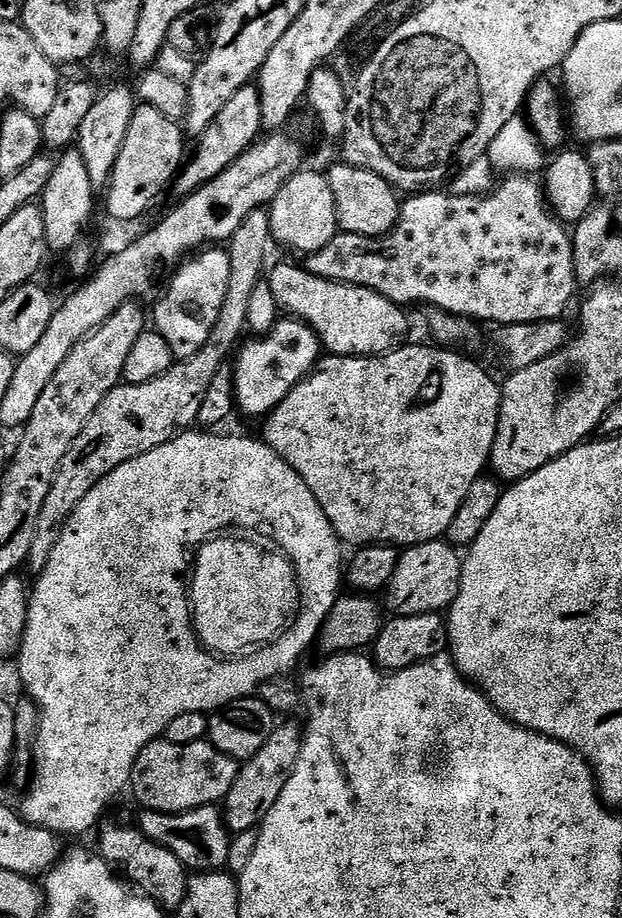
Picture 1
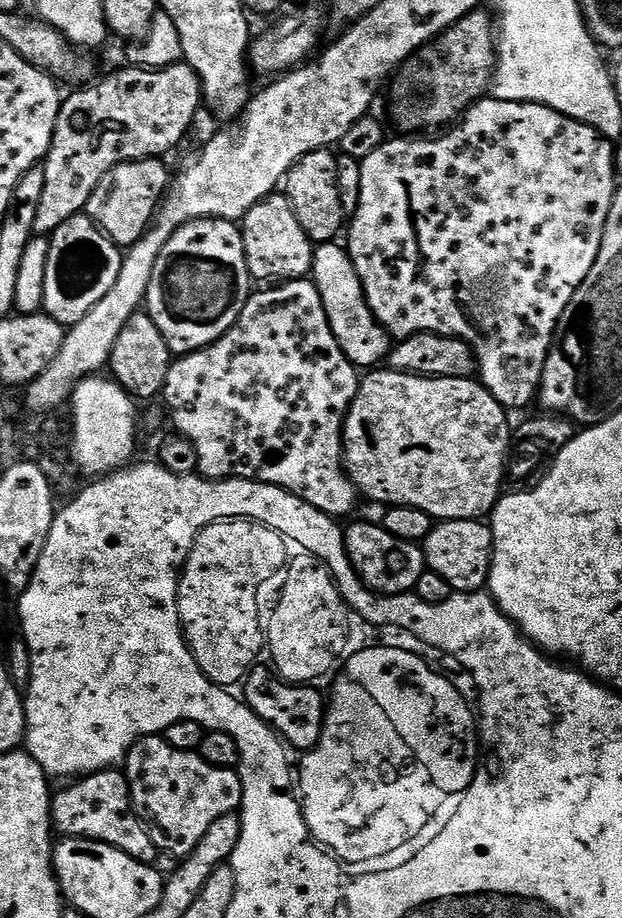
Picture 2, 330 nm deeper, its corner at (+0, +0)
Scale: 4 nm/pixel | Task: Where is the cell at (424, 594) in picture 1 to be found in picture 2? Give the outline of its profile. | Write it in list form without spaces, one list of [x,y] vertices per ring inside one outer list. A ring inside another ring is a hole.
[[[483,519],[442,520],[422,542],[427,571],[446,578],[453,593],[481,591],[487,585],[492,565],[492,530]]]

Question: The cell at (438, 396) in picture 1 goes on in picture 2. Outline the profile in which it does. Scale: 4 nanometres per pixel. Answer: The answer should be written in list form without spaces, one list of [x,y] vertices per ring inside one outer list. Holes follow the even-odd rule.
[[[372,370],[361,379],[354,402],[348,407],[348,415],[344,417],[344,470],[352,479],[357,493],[379,506],[414,506],[414,510],[422,510],[430,514],[433,521],[442,520],[478,520],[487,517],[496,507],[496,501],[502,495],[502,485],[506,479],[506,461],[508,445],[512,442],[513,429],[508,428],[509,413],[496,401],[494,394],[484,389],[484,385],[476,378],[434,378],[433,376],[411,376],[409,372],[393,372],[391,370]]]

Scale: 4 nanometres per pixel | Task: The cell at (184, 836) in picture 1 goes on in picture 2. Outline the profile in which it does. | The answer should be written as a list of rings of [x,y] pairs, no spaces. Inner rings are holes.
[[[120,770],[93,772],[71,781],[69,788],[52,798],[52,826],[61,837],[73,840],[103,840],[104,843],[133,856],[135,860],[155,861],[158,850],[144,829],[144,824],[132,811],[128,795],[128,777]]]

